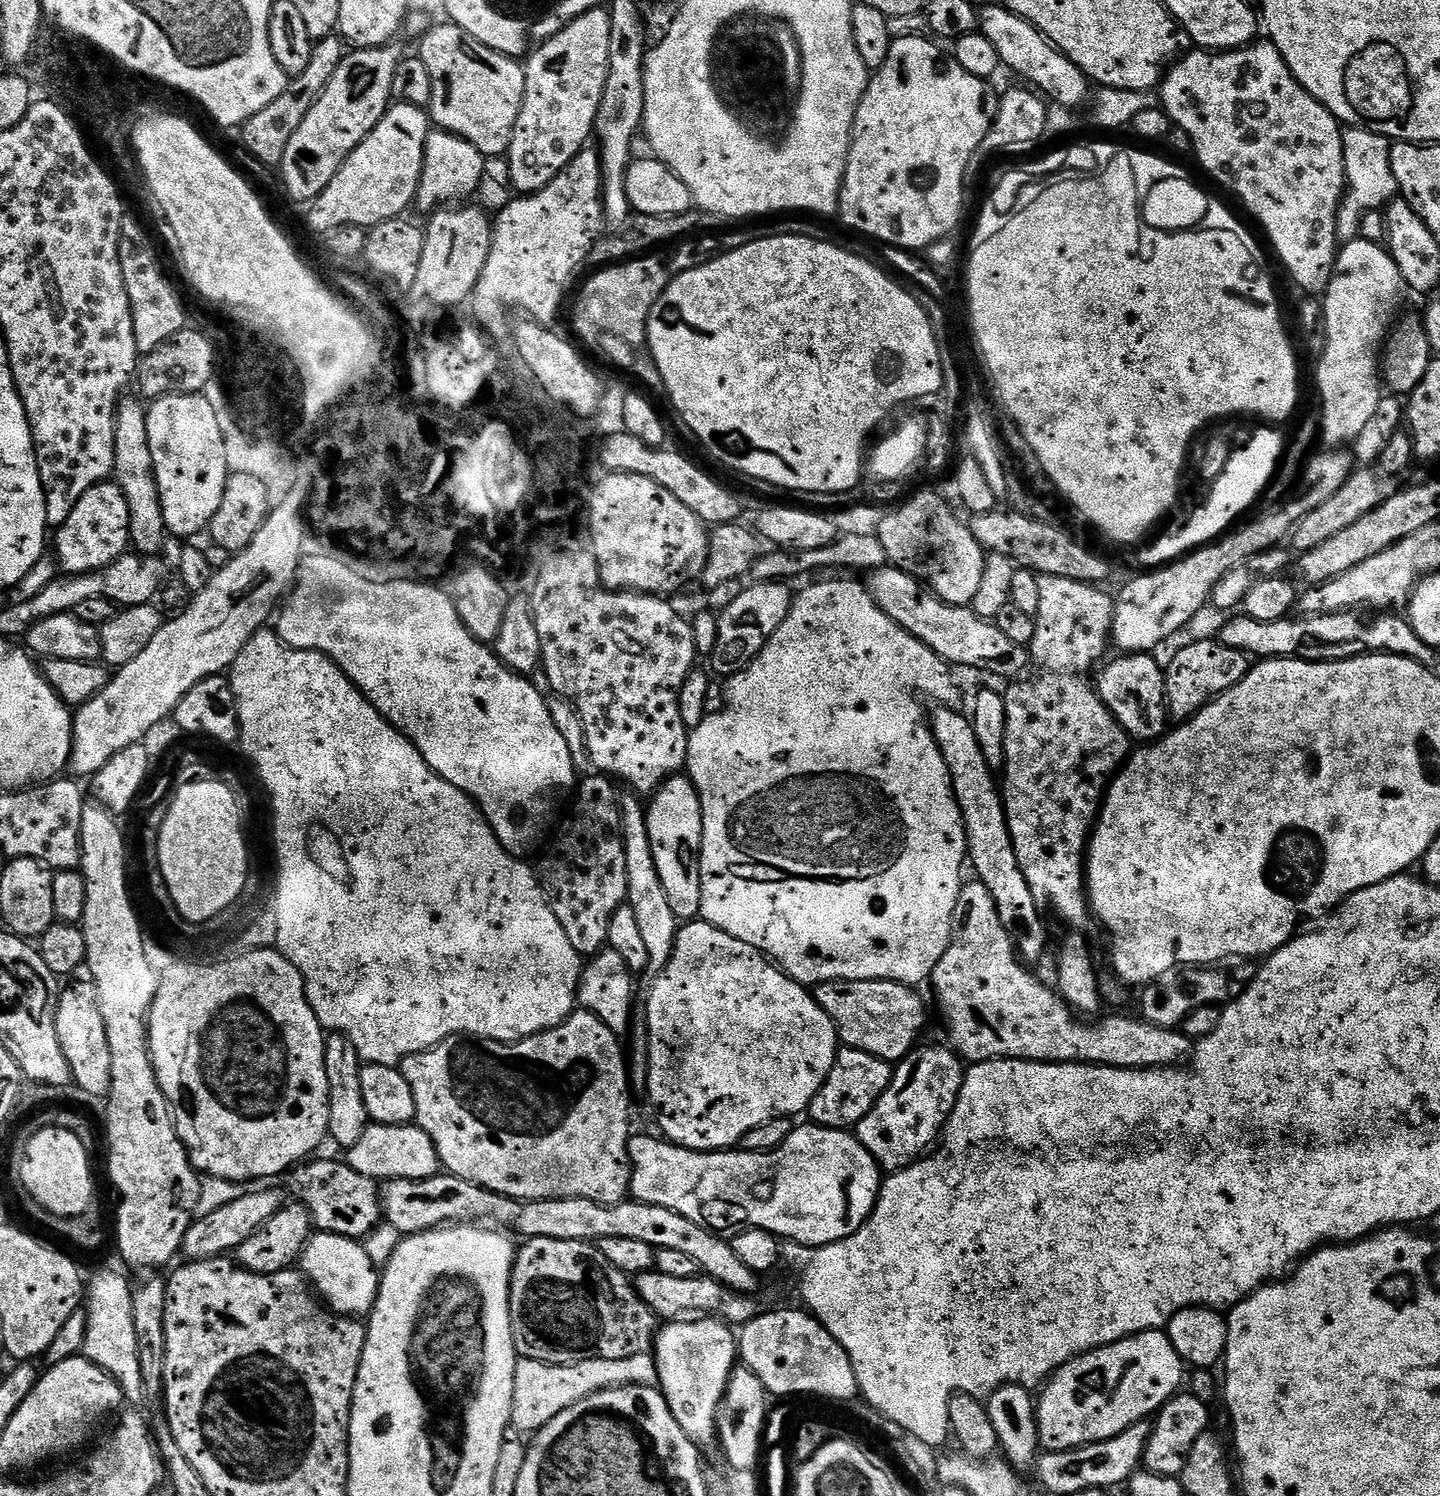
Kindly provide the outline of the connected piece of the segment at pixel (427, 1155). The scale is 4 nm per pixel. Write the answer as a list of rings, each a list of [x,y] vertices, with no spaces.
[[[369,1123],[366,1134],[354,1142],[352,1148],[347,1149],[346,1162],[358,1174],[366,1174],[377,1182],[390,1180],[425,1180],[437,1175],[442,1165],[438,1158],[438,1150],[422,1129],[411,1124],[377,1124]]]

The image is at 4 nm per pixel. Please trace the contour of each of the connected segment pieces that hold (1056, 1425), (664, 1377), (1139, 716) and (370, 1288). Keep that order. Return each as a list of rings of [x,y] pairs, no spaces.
[[[1164,1330],[1139,1332],[1136,1336],[1128,1336],[1124,1340],[1096,1348],[1066,1362],[1052,1373],[1039,1393],[1041,1396],[1038,1396],[1036,1425],[1040,1431],[1041,1445],[1049,1452],[1065,1452],[1122,1434],[1122,1430],[1159,1413],[1160,1409],[1181,1391],[1180,1383],[1183,1380],[1185,1383],[1186,1380],[1184,1371],[1184,1359],[1178,1354],[1178,1350],[1174,1350],[1168,1333]]]
[[[681,1318],[668,1322],[656,1333],[654,1345],[658,1387],[685,1434],[697,1446],[705,1446],[717,1439],[720,1403],[728,1389],[728,1383],[738,1364],[738,1336],[725,1321],[719,1318]]]
[[[1120,654],[1117,657],[1117,660],[1109,659],[1095,673],[1096,693],[1133,741],[1163,740],[1170,728],[1170,717],[1162,664],[1152,654]]]
[[[317,1231],[304,1247],[304,1252],[298,1261],[298,1268],[310,1281],[319,1299],[333,1313],[364,1318],[376,1305],[381,1273],[378,1271],[378,1265],[370,1262],[361,1241],[335,1236],[333,1232]]]

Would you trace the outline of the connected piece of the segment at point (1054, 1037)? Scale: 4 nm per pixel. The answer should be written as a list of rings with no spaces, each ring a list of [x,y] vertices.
[[[979,882],[965,883],[958,894],[958,902],[954,906],[954,918],[952,919],[952,937],[950,946],[946,954],[938,962],[938,966],[932,971],[930,984],[936,987],[936,1000],[940,1003],[940,1012],[944,1015],[944,1020],[948,1023],[948,1032],[952,1035],[951,1043],[955,1051],[959,1053],[965,1061],[979,1062],[981,1060],[1039,1060],[1050,1064],[1103,1064],[1106,1068],[1170,1068],[1180,1066],[1191,1057],[1194,1051],[1194,1042],[1184,1035],[1180,1028],[1163,1028],[1154,1026],[1150,1021],[1132,1016],[1108,1016],[1097,1019],[1097,1024],[1083,1024],[1081,1017],[1065,1003],[1063,997],[1056,990],[1048,989],[1038,977],[1032,972],[1027,972],[1025,961],[1021,959],[1016,951],[1010,934],[1006,934],[1006,926],[1002,926],[1002,918],[998,918],[998,906],[994,906],[994,898],[990,898],[990,890],[982,886]]]

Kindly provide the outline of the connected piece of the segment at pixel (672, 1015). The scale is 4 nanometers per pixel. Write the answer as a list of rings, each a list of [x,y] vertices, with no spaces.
[[[702,918],[687,921],[676,936],[672,957],[659,976],[651,981],[652,993],[648,996],[648,1082],[646,1091],[650,1099],[656,1103],[656,1112],[660,1115],[659,1131],[671,1143],[680,1148],[689,1148],[695,1152],[718,1152],[732,1150],[740,1143],[740,1139],[754,1126],[762,1126],[766,1122],[776,1120],[780,1116],[796,1118],[796,1115],[807,1113],[808,1103],[818,1094],[822,1082],[830,1074],[834,1066],[834,1058],[838,1051],[836,1024],[822,1010],[815,995],[805,985],[797,982],[783,968],[769,961],[763,952],[754,950],[754,946],[746,946],[746,942],[738,942],[738,938],[730,938],[714,925],[707,924]]]

